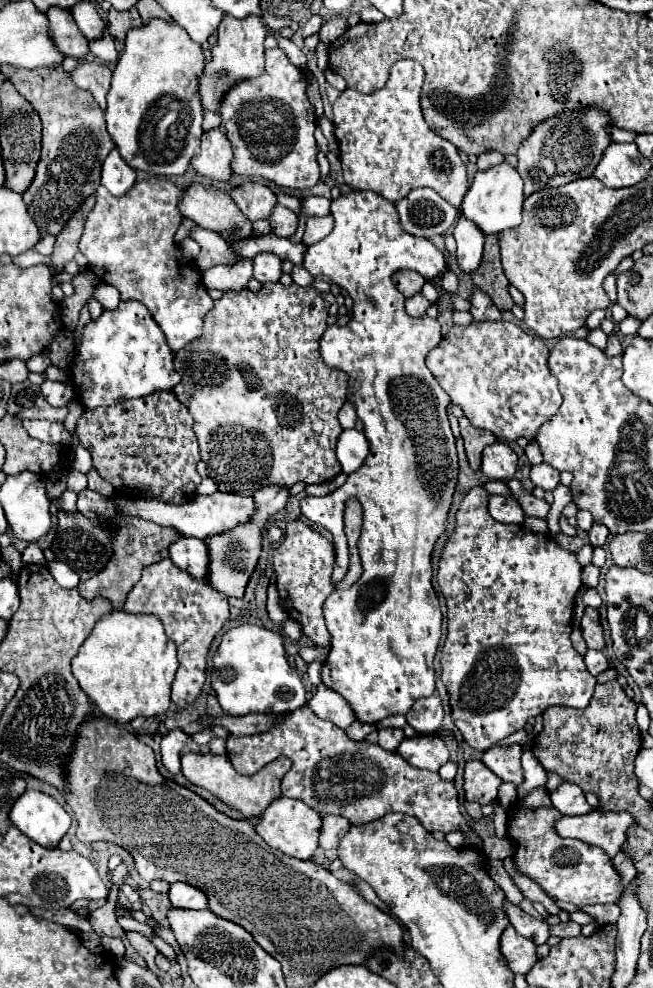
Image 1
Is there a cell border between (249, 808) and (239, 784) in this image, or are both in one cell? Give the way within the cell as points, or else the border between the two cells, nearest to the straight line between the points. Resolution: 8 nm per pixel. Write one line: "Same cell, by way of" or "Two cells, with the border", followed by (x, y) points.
Same cell, by way of (244, 796)

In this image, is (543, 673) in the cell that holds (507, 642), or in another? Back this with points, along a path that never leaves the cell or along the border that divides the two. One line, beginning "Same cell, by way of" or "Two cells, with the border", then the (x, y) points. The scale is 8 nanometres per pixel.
Same cell, by way of (514, 649), (535, 675)

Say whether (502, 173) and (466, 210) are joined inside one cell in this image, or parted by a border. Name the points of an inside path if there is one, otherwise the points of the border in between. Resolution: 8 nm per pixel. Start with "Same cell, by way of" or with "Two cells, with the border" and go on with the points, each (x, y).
Same cell, by way of (470, 201)

